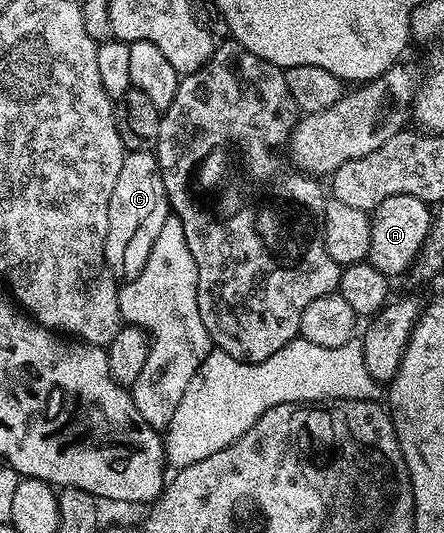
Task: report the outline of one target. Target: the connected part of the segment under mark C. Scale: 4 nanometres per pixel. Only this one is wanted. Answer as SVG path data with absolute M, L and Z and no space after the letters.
M154 151L127 152L121 162L121 174L117 174L117 183L113 186L113 198L109 198L109 230L103 251L107 269L116 281L132 280L145 270L149 250L153 250L153 242L157 242L157 234L161 234L161 226L165 226L172 212L159 157Z

